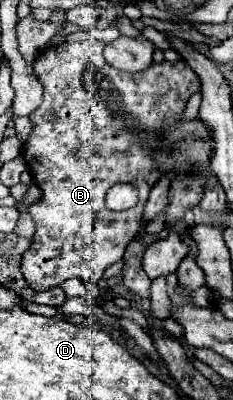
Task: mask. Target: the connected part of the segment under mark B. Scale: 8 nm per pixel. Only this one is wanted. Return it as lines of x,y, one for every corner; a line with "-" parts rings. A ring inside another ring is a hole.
81,41
81,43
61,43
59,47
43,49
33,69
39,81
45,87
43,103
37,111
29,115
33,131
23,143
23,159
33,171
35,183
41,189
41,199
29,207
29,215
35,223
35,235
29,249
21,257
23,279
35,291
47,291
61,285
65,279
79,277
85,283
97,283
103,271
119,261
125,253
125,247
131,243
139,231
141,215
149,191
163,177
175,181
183,175
197,175
203,179
203,185
215,175
209,167
213,157
213,135
209,127
199,119
181,121
189,97
199,89
197,75
193,75
187,61
161,61
143,71
127,73
119,71
103,59
101,41
-
45,111
55,111
55,121
45,121
-
81,143
95,143
97,151
91,157
75,157
75,151
-
115,183
131,183
139,191
139,203
125,211
111,211
105,207
105,193

